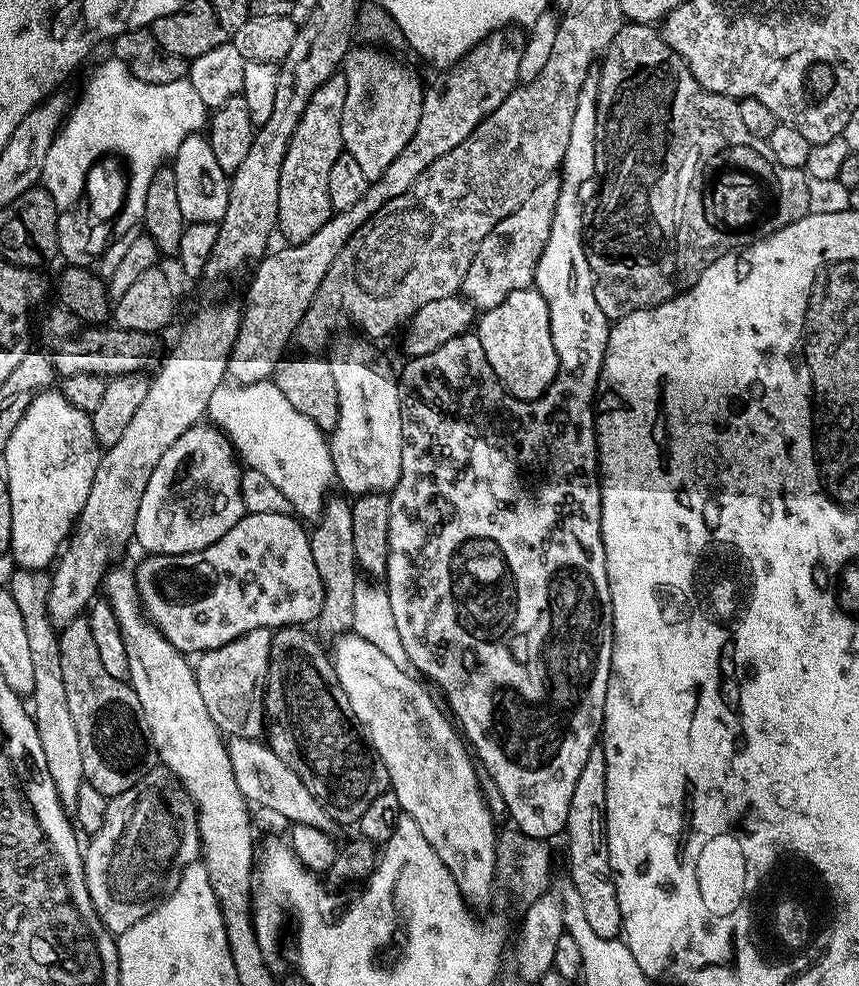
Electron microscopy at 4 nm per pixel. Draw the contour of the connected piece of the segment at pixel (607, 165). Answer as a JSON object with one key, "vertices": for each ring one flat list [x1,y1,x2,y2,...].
{"vertices":[[625,22,618,30,618,34,614,34,612,44,604,53,599,68,600,93,596,103,598,110,596,159,600,189,597,190,596,197,592,200,592,208,590,204,587,209,583,238,586,258,594,278,594,297,597,298,599,309,609,322,626,318,626,314,634,314,634,310,646,310,667,300,673,300,688,288,693,288,706,270,706,266,718,262,718,258,722,258,727,252,746,248,755,240,766,238,790,226,798,218,808,215,810,199,807,189,809,180,807,171,803,168,787,168,773,160,771,155,765,151,765,141,759,140,750,134,749,130,746,130,745,123,742,122,739,103,731,96,714,94,702,87,698,78,690,74,690,66,686,66,683,58,666,43,663,35,653,25]]}

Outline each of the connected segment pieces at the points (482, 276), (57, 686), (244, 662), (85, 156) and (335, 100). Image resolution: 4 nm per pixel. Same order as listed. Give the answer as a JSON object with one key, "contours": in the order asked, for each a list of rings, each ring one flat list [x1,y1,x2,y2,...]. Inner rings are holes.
{"contours":[[[555,179,545,180,536,187,534,194,530,194,530,198,526,198,526,202,522,202,522,206,518,206,518,210,514,210,514,214,502,218,502,222,482,238,460,287,463,298,474,309,486,313,505,302,508,294,533,287,539,258,549,241,559,193,560,186]],[[22,568,13,573,12,581,6,584,6,588,11,592,14,602,18,602,18,610,22,610,22,622,26,622,26,639,30,642,30,659,34,661,34,690,30,697,30,715,38,730,38,739,42,742,42,755,46,757,46,770,50,774,50,782,54,782,54,790,58,790,62,807,72,810,78,802,78,790,82,790,86,781,82,770,82,750,78,742,78,733,70,715,70,702,66,702,66,682,62,682,62,658,58,632,48,617,50,576,47,571,30,568]],[[259,628,250,630,226,646,199,653,197,660,200,661,194,664,198,694,202,694,206,714,210,714,221,733,235,734,245,740,260,740,265,735,263,698,268,679,268,657,272,655,272,638,273,633,269,629]],[[109,58,92,76,93,84,84,92,80,105,71,109,65,119,63,127,53,139,46,154,45,168,42,177,42,186,54,198,57,209,63,208,69,202,78,199,83,194,83,178,89,160,104,152,104,149,120,149,128,152,132,160,136,160,136,184,132,184,132,196,128,199,128,212,121,216,119,229,122,232,130,230,130,226,140,224,146,210,146,189,150,187,150,178,169,158,175,157,178,146,188,135,203,129,205,123,200,120,200,107,204,105,202,98,198,98,198,90,187,78,178,82,165,84,151,84,142,82,125,66,121,60]],[[337,74,331,80,318,86,290,138,290,146,284,155,282,169,284,169,284,204,288,208,316,208,316,212,308,212,308,216,292,216,292,220,284,220,284,230,280,233,289,245,306,242,312,234,318,234,322,230,324,223,332,217,332,203,330,202,330,192,324,192,320,196,320,204,308,204,308,188,312,184,324,184,324,168,332,169,334,162,340,153,344,151,344,139,340,123,342,122,342,106,346,102,346,82,343,75],[296,200,304,200,304,204,296,204]]]}

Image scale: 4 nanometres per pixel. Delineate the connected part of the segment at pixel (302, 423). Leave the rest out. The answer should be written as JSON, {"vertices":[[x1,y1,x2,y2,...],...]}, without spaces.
{"vertices":[[271,379,228,387,221,386,210,394,207,419,232,441,239,459,248,468,256,468,258,474,282,490,297,517,319,517,329,495,328,487,336,484,332,449,325,429,306,418,306,414,298,414]]}

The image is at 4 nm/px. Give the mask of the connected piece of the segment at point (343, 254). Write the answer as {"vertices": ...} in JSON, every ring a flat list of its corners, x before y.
{"vertices":[[352,235,331,263,315,297,296,327,294,341,296,340,303,353,321,353,321,349,329,342,333,332,344,329,349,323,362,328,369,339,375,340,374,338,382,338,410,320,409,312,396,312,396,316,392,316,392,312,384,312,384,308,380,308,380,300,376,300,376,296,371,296,371,293,368,293,366,288,361,288,355,280,355,271,356,237]]}

